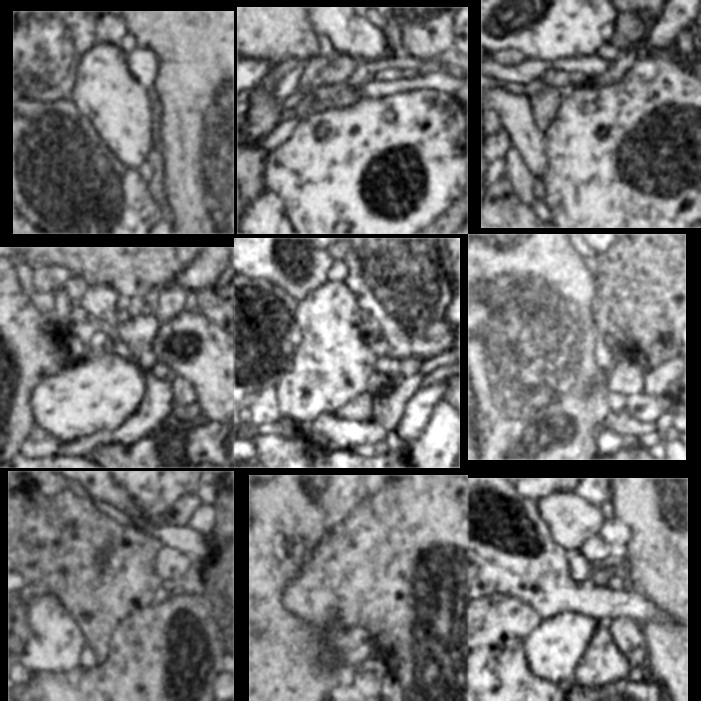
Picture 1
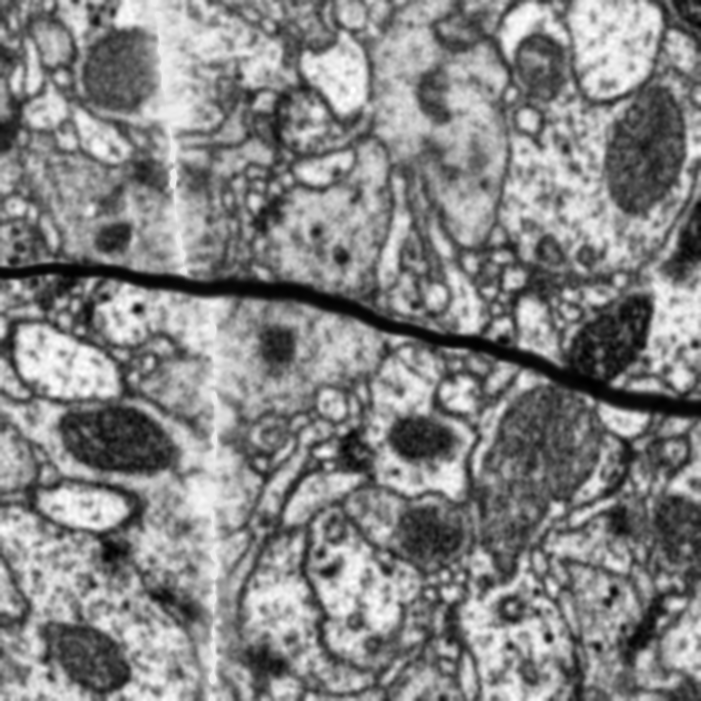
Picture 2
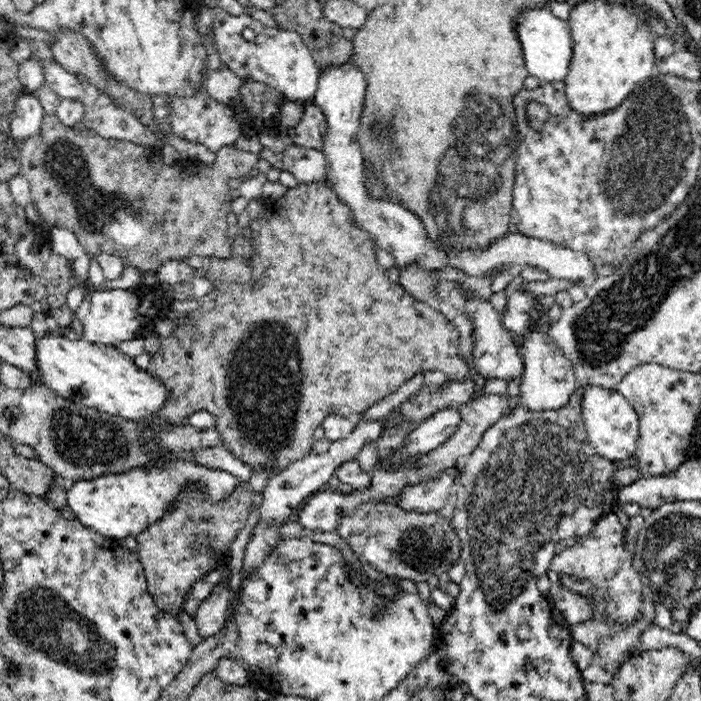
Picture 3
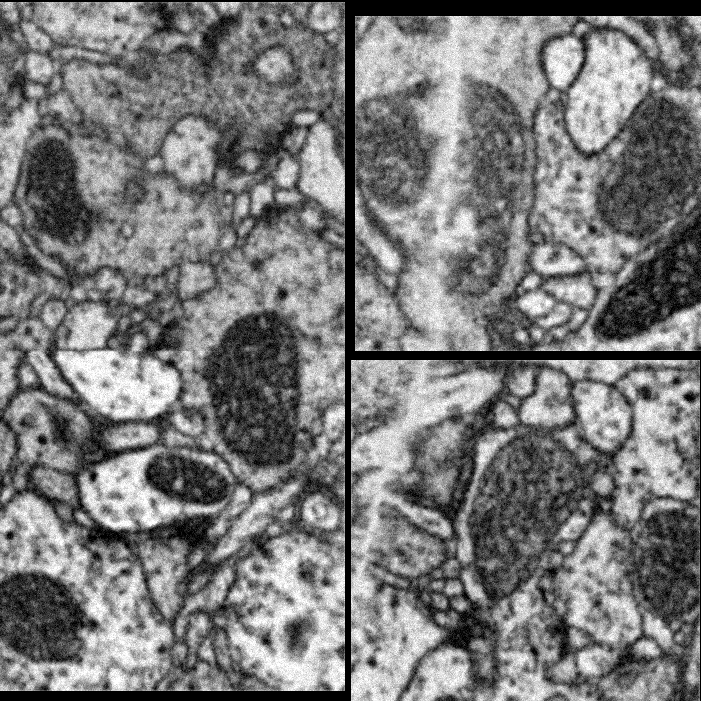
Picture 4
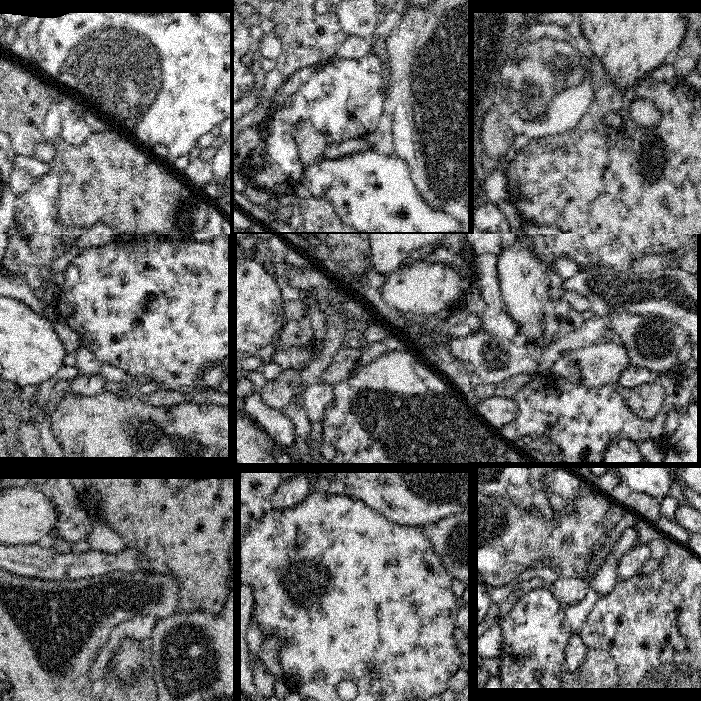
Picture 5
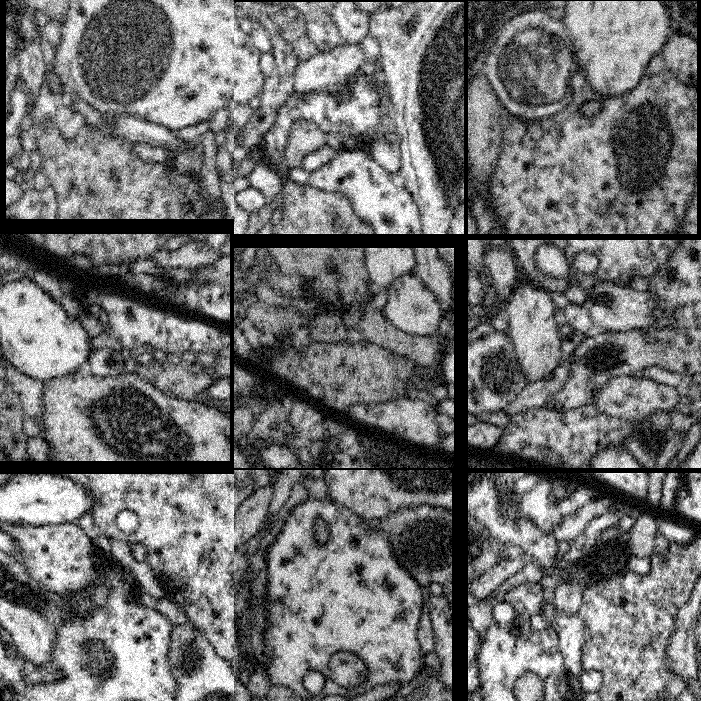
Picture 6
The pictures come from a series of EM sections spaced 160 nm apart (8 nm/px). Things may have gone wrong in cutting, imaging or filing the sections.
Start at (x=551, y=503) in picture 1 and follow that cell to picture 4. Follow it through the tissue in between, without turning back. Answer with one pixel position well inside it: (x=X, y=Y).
(x=579, y=291)

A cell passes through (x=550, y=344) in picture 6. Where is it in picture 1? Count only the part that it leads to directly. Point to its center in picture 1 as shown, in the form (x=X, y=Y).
(x=603, y=663)

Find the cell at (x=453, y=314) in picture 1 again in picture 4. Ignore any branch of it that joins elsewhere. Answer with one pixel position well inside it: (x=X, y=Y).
(x=436, y=523)

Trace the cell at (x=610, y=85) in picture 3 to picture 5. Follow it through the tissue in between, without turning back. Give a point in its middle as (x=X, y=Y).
(x=635, y=24)

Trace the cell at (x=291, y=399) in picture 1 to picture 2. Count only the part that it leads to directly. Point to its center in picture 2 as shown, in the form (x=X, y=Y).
(x=592, y=545)

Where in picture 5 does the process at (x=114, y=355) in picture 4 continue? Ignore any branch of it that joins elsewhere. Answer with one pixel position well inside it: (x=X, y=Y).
(x=24, y=346)

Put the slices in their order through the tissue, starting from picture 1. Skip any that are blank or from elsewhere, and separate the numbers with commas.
1, 4, 3, 2, 6, 5

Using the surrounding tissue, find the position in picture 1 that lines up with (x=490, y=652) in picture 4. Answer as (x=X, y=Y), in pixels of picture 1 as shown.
(x=435, y=418)

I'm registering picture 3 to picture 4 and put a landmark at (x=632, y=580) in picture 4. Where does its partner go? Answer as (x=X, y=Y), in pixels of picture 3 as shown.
(x=632, y=576)

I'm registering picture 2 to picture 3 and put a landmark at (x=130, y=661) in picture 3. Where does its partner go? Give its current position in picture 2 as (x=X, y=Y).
(x=132, y=665)

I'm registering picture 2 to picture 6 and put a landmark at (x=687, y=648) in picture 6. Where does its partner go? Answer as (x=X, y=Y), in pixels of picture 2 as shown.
(x=683, y=639)

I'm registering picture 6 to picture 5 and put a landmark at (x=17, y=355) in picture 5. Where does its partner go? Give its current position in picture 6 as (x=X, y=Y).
(x=22, y=343)

